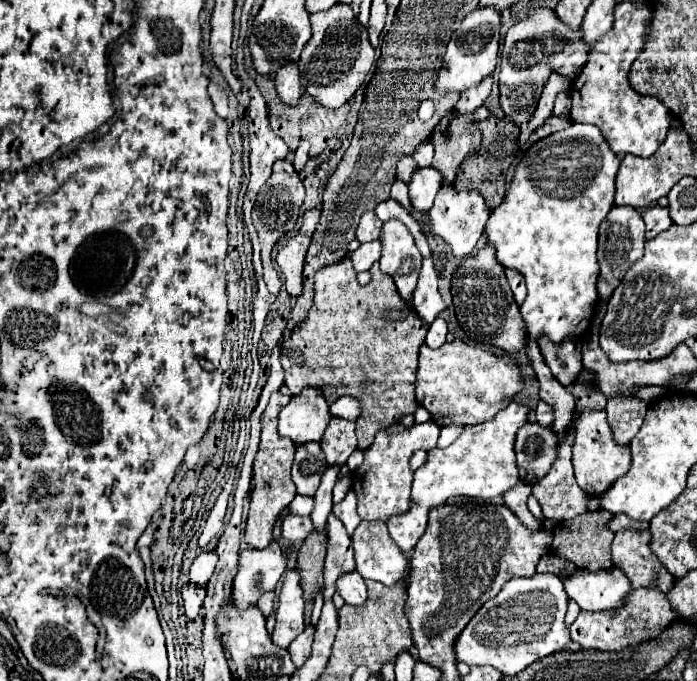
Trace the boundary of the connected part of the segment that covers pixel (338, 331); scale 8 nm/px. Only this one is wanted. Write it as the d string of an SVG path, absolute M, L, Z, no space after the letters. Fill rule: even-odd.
M349 258L341 260L341 264L321 268L321 272L317 272L315 300L307 320L281 344L281 364L291 394L299 394L303 388L319 388L325 400L333 404L331 388L341 388L359 400L361 416L355 424L361 450L373 444L379 430L397 424L403 416L414 414L418 408L415 395L417 362L419 348L429 328L415 308L399 296L389 274L383 274L377 264L369 272L371 282L359 286ZM389 310L405 312L405 318L389 320Z

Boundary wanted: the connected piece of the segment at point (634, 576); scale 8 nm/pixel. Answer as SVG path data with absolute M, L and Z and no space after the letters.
M619 530L613 540L613 564L633 580L633 588L643 588L655 582L667 592L669 584L675 580L661 568L661 564L657 564L653 552L649 552L649 532Z

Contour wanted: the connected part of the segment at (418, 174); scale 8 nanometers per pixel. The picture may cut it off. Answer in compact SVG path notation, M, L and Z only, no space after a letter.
M431 166L417 168L411 174L411 180L407 186L409 186L409 200L413 208L419 212L425 212L425 208L433 206L435 194L441 188L441 174Z

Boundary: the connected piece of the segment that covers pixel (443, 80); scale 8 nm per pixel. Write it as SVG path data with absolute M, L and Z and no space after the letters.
M493 8L473 10L453 32L447 44L443 68L439 70L435 80L435 90L461 94L467 88L473 88L473 84L477 86L485 76L491 76L491 72L495 70L497 52L499 52L499 14L493 12Z

